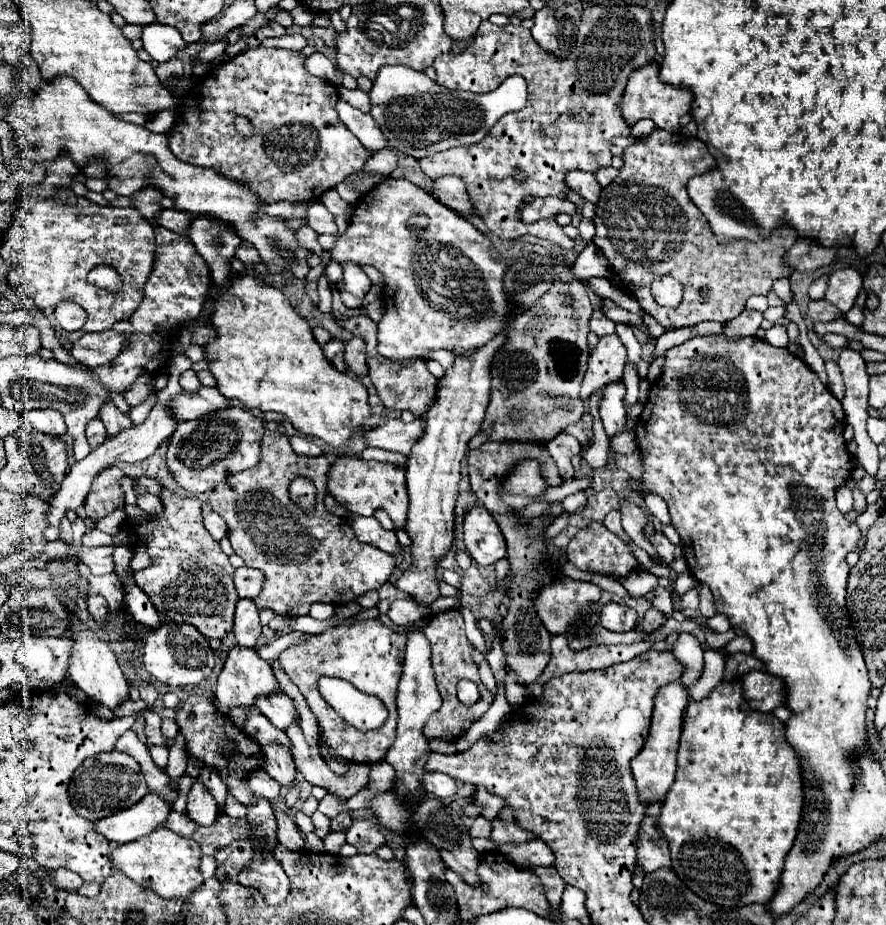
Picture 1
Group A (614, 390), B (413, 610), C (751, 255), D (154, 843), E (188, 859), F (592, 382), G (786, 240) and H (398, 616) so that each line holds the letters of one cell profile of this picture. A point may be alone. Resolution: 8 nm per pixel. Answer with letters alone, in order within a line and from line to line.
A
B H
C G
D E
F

